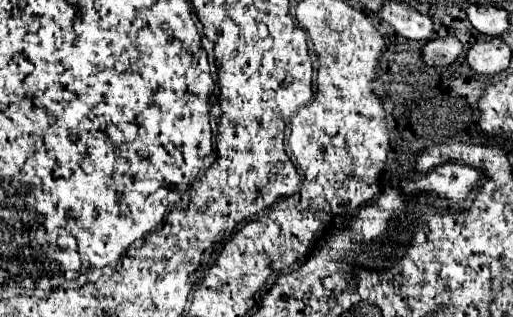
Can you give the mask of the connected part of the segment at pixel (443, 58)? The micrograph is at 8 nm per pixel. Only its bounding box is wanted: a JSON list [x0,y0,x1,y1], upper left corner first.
[423,35,463,65]

